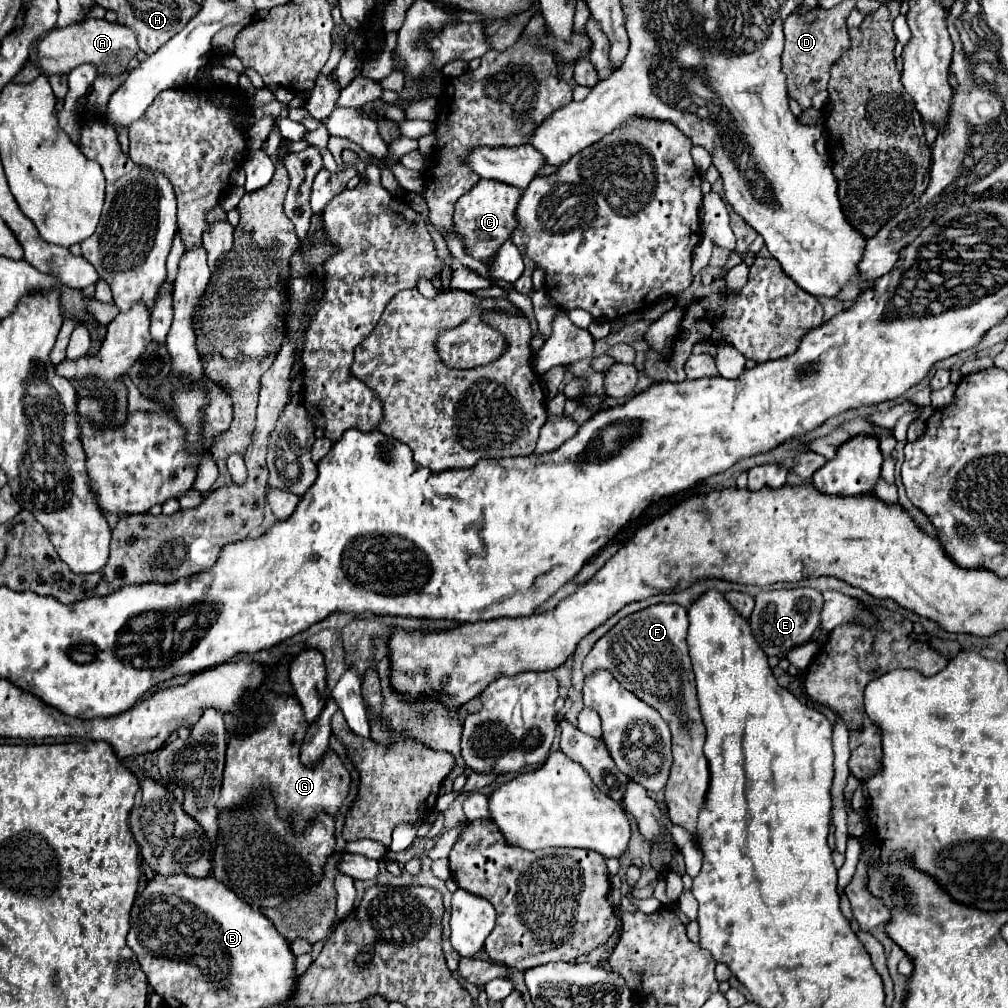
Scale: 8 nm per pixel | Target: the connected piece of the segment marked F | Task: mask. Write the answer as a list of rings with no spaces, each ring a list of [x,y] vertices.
[[[648,606],[640,612],[622,618],[612,630],[608,630],[586,656],[582,670],[584,674],[590,674],[598,668],[610,670],[624,688],[628,688],[642,702],[652,706],[668,722],[672,732],[674,758],[666,784],[668,816],[674,826],[682,826],[694,838],[698,832],[698,812],[702,810],[710,786],[710,768],[702,750],[706,742],[706,726],[702,722],[696,700],[696,684],[686,648],[686,630],[688,616],[684,606]]]

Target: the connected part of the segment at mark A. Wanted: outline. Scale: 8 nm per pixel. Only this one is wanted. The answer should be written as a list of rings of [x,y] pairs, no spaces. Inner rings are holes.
[[[90,18],[80,26],[56,28],[38,42],[38,60],[40,68],[46,74],[68,74],[72,68],[88,62],[96,66],[98,76],[116,78],[128,68],[128,64],[136,58],[138,52],[140,52],[138,38],[134,36],[132,28],[98,18]]]

